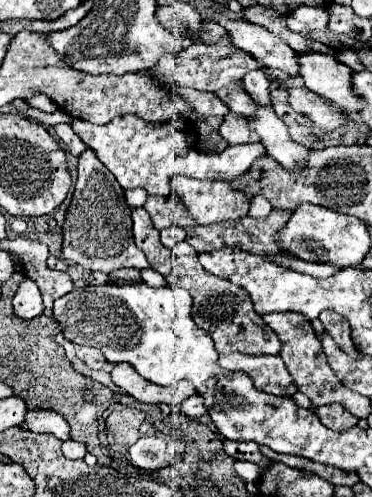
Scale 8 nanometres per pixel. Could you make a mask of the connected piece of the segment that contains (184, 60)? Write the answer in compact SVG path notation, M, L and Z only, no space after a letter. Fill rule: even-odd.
M219 42L219 44L191 44L187 46L179 56L163 56L159 66L155 66L149 74L153 74L155 78L159 78L165 84L171 84L175 88L197 88L197 90L207 90L207 92L215 92L227 106L231 112L239 112L243 116L255 116L255 104L249 98L249 94L245 94L245 90L241 88L241 80L247 72L257 70L259 64L253 60L252 56L245 54L243 50L235 48L229 42Z

